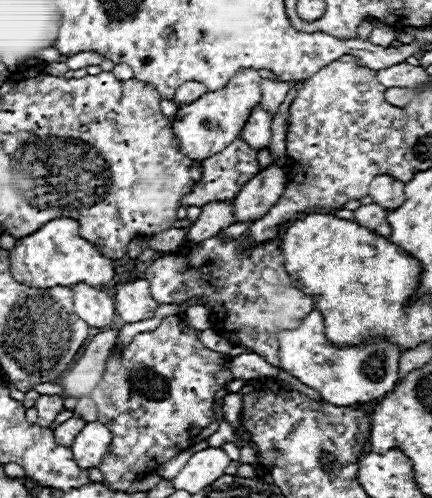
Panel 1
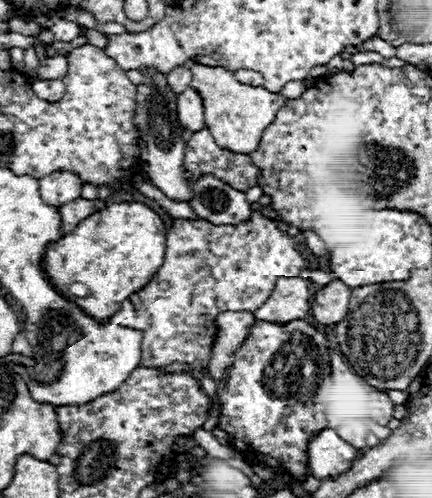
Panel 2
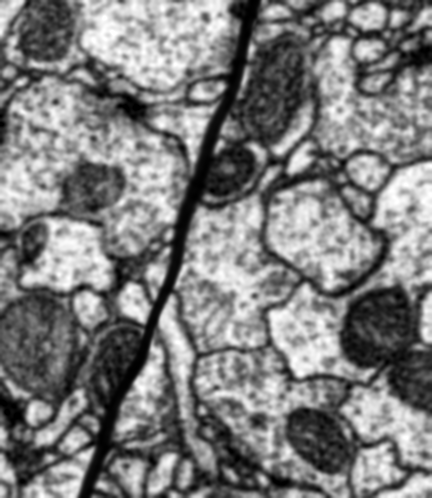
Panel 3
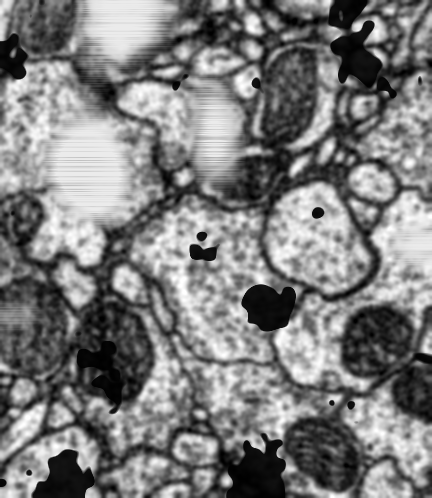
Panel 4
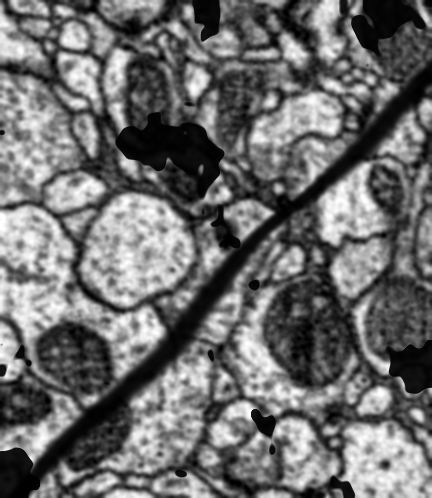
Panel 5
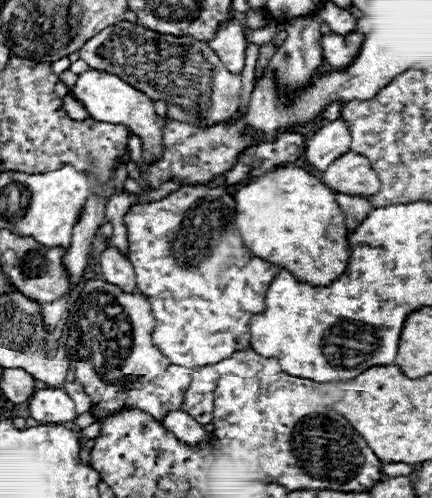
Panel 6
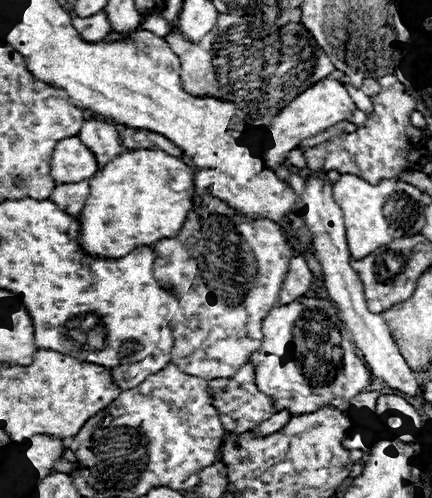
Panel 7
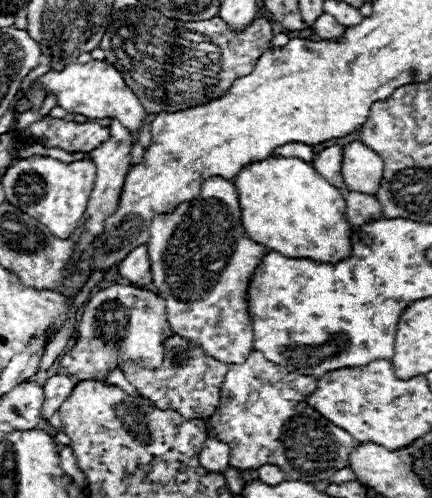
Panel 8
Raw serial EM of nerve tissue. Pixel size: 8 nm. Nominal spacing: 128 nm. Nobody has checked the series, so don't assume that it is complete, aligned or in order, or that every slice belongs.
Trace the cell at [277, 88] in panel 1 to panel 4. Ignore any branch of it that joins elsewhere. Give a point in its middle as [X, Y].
[255, 52]

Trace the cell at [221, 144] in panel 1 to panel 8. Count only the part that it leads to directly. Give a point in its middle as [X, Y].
[97, 91]

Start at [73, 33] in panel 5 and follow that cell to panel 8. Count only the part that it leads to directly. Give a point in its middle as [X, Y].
[344, 14]

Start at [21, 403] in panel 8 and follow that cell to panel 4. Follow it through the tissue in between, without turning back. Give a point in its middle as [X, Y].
[61, 417]

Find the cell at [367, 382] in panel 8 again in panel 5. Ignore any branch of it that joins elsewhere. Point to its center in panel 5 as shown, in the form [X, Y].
[46, 436]

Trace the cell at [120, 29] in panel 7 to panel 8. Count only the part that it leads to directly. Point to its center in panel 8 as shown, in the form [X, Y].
[311, 3]

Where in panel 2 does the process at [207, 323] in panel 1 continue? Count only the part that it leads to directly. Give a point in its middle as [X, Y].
[231, 326]

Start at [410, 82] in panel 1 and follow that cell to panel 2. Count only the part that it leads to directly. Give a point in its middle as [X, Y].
[53, 69]

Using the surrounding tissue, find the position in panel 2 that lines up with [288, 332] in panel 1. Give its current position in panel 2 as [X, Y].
[132, 335]

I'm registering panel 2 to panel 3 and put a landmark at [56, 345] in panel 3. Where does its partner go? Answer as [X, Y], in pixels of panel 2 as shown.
[369, 333]

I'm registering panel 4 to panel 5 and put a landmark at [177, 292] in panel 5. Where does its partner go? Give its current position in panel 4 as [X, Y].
[274, 269]

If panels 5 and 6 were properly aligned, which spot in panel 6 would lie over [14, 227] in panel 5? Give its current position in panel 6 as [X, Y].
[413, 217]

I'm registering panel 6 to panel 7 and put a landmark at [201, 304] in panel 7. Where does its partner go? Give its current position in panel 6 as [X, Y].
[214, 289]

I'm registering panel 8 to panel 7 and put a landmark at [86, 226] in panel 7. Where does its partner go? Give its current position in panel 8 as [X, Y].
[349, 240]

